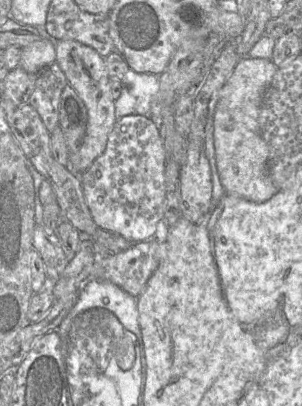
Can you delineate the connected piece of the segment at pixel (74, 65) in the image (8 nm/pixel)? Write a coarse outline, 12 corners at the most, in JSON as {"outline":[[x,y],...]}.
{"outline":[[73,40],[56,43],[56,62],[83,100],[88,123],[76,176],[104,152],[116,123],[105,58]]}

